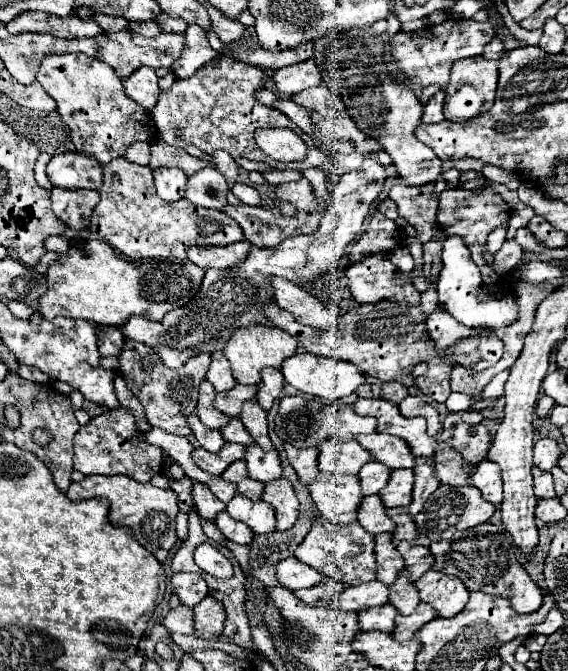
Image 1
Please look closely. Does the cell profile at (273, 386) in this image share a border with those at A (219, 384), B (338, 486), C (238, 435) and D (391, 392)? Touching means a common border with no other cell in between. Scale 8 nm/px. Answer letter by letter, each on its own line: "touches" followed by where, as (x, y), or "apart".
A: apart
B: apart
C: apart
D: apart

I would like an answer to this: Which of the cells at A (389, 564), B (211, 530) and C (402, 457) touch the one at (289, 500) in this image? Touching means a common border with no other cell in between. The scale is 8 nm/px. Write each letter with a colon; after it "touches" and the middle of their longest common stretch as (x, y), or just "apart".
A: apart
B: apart
C: apart

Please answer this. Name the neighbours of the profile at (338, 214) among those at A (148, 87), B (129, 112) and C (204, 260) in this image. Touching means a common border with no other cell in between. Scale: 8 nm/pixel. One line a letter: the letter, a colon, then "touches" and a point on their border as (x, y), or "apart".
A: apart
B: apart
C: touches (231, 266)

